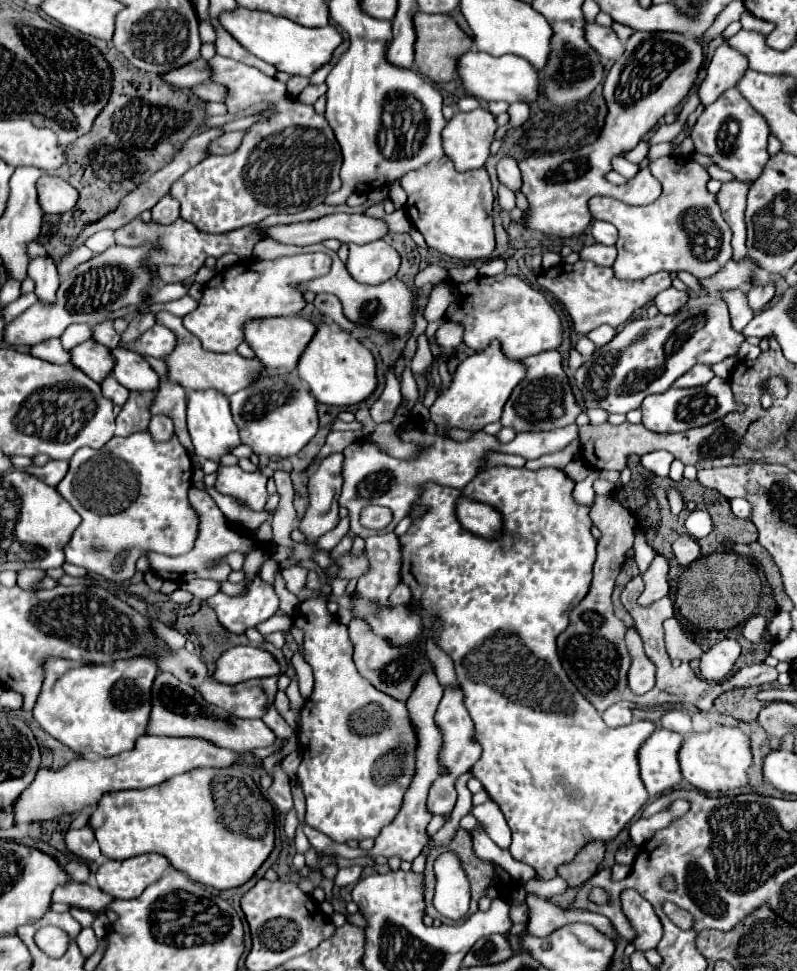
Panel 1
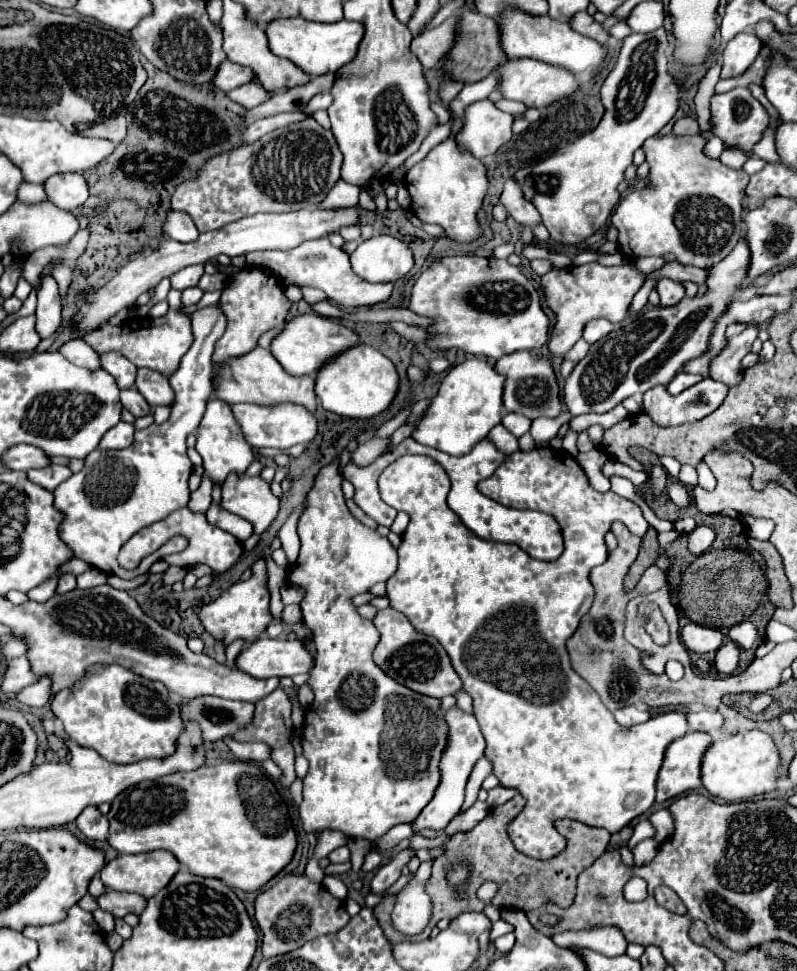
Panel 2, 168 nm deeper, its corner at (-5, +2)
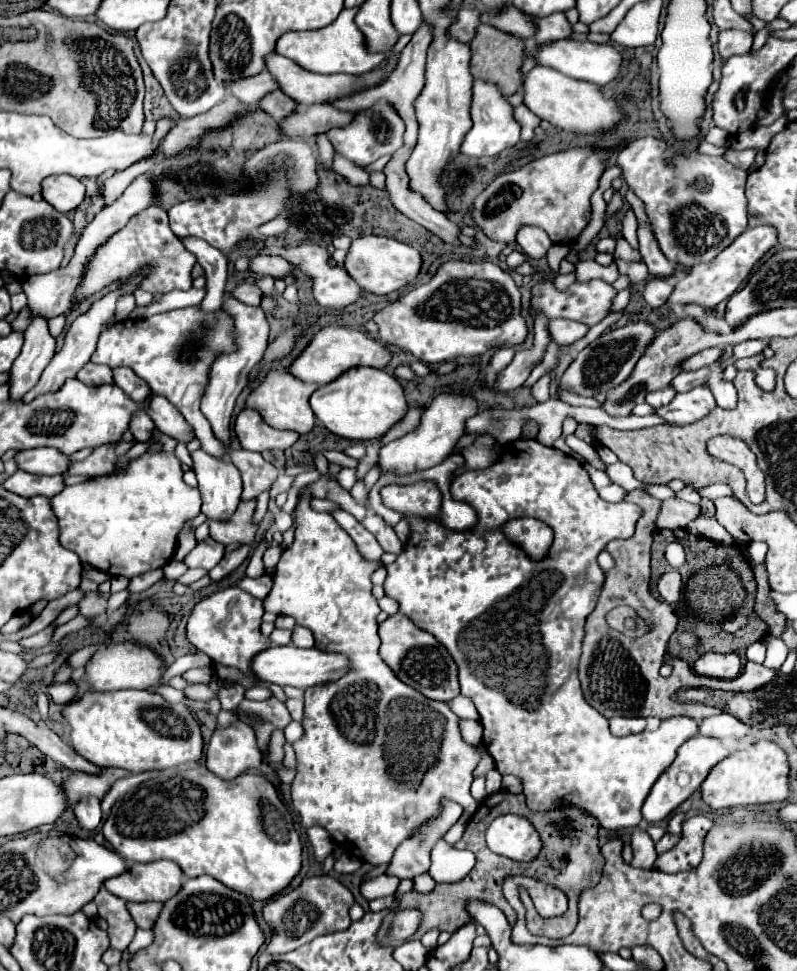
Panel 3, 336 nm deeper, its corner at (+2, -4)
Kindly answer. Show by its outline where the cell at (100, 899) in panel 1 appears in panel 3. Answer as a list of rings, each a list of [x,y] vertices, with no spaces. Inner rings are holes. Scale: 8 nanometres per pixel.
[[[128,903],[128,911],[140,929],[152,929],[164,903]]]

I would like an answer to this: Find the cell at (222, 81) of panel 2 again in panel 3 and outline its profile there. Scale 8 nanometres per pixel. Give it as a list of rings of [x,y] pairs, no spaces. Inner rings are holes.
[[[264,71],[258,77],[248,77],[248,81],[234,81],[234,85],[228,85],[228,89],[234,97],[246,101],[246,105],[256,105],[268,93],[280,89],[280,85],[272,73]]]

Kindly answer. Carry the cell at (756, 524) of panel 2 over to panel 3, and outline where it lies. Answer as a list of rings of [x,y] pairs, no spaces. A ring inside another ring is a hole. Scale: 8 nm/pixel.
[[[750,543],[748,553],[750,553],[750,559],[754,559],[754,563],[760,565],[760,563],[764,563],[768,547],[766,547],[766,543]]]

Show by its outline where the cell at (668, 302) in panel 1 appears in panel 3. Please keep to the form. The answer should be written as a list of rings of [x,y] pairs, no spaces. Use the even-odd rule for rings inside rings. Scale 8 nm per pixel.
[[[650,277],[646,283],[644,283],[644,291],[642,291],[642,297],[644,301],[650,305],[650,307],[662,307],[666,303],[666,297],[670,297],[672,293],[672,283],[668,279],[662,279],[662,277]]]

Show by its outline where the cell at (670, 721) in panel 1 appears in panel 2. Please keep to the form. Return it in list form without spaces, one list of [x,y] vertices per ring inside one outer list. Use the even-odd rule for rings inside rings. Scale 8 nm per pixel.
[[[689,711],[689,713],[685,713],[687,715],[687,723],[689,723],[689,727],[691,729],[695,729],[695,731],[705,731],[705,733],[713,733],[713,731],[717,731],[719,727],[721,727],[721,723],[723,723],[723,717],[719,715],[719,713],[709,713],[709,711],[699,711],[699,713],[693,713],[693,711]]]

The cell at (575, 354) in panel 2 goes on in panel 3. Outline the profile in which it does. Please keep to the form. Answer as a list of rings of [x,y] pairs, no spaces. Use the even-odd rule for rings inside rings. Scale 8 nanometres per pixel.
[[[552,341],[552,347],[550,349],[546,349],[546,355],[544,355],[544,359],[542,359],[542,365],[538,365],[532,373],[530,373],[530,377],[528,377],[528,381],[524,381],[522,383],[522,387],[530,387],[532,383],[536,383],[542,375],[546,375],[546,373],[552,373],[552,369],[554,369],[554,365],[556,365],[556,355],[558,355],[558,345],[554,345],[554,341]]]

